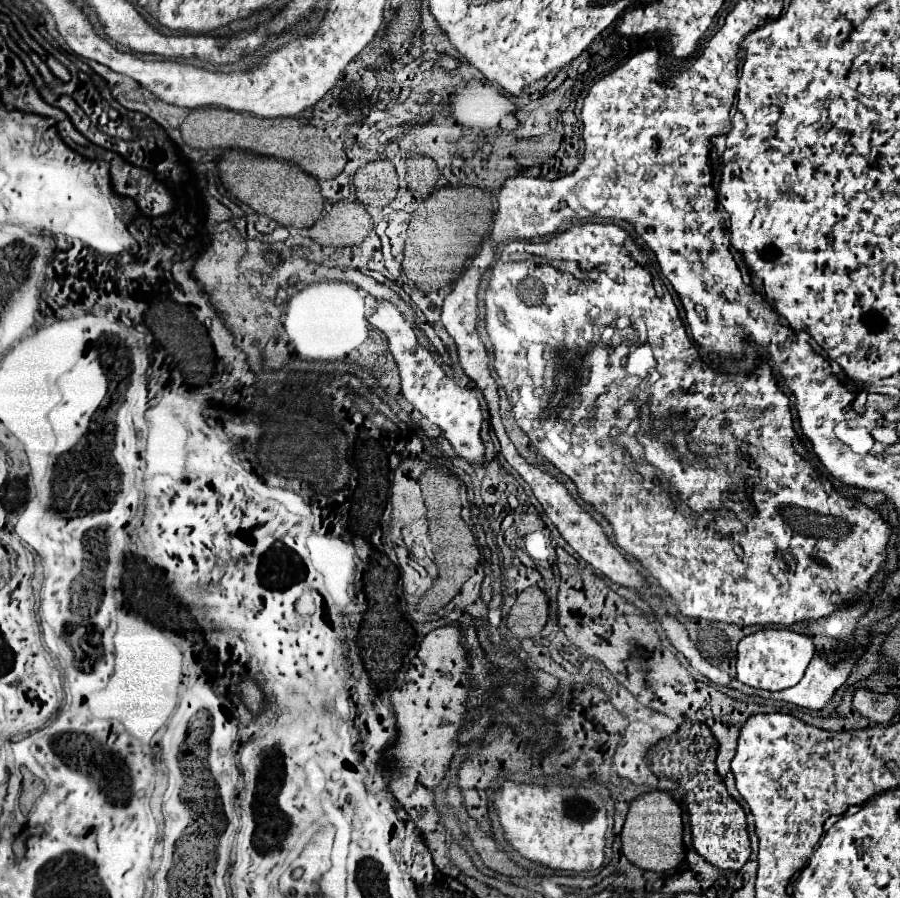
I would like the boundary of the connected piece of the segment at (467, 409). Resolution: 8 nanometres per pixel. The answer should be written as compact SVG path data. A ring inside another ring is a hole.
M379 300L375 314L369 316L367 322L387 336L389 352L395 358L401 374L401 394L405 396L405 400L413 404L427 420L437 424L443 430L443 436L451 442L457 456L469 462L477 470L477 474L483 476L485 446L479 436L483 418L475 390L461 388L459 384L455 384L453 378L443 372L443 368L433 360L433 354L417 342L413 326L403 318L403 314L399 314L399 310L391 302Z

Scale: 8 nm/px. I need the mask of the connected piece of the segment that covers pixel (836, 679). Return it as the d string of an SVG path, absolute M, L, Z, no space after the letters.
M815 654L805 676L801 678L797 686L781 690L777 694L757 690L757 694L763 698L785 700L785 702L791 702L791 704L797 704L801 708L809 708L815 712L823 710L825 706L831 704L835 692L847 682L857 658L858 656L843 658L841 662L837 662L837 666L831 666L821 654Z

